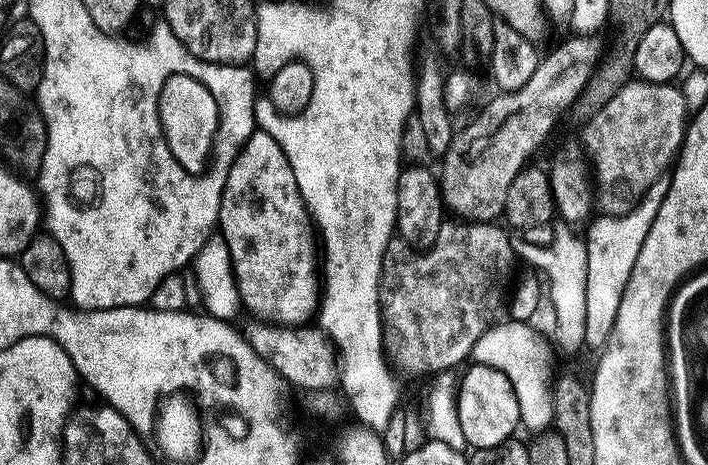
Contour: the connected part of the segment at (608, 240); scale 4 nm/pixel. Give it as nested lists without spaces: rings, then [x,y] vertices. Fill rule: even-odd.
[[[632,207],[626,214],[618,216],[601,215],[600,220],[593,219],[587,225],[588,236],[588,269],[586,270],[586,338],[585,345],[590,349],[601,349],[607,344],[612,334],[614,322],[617,320],[618,306],[621,305],[621,296],[624,293],[626,282],[629,281],[633,272],[634,262],[637,261],[638,251],[636,248],[636,209]]]

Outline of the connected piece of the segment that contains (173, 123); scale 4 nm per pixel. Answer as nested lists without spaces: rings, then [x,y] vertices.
[[[174,74],[170,78],[166,78],[166,82],[162,86],[158,110],[161,117],[163,117],[160,125],[164,131],[164,137],[174,154],[174,158],[191,176],[199,177],[209,167],[212,158],[212,144],[216,140],[216,126],[219,122],[219,114],[218,106],[214,102],[214,95],[210,94],[202,82],[187,77],[186,74]]]

